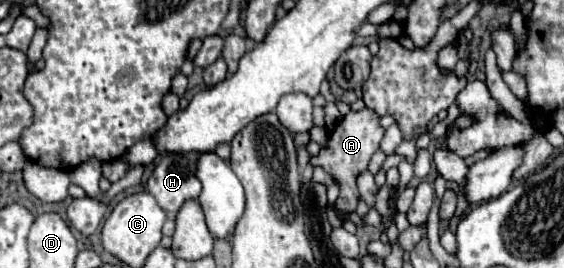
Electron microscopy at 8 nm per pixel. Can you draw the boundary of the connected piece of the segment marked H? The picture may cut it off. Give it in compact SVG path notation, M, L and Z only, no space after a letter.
M164 153L146 181L148 193L170 213L176 213L186 199L198 199L200 181L194 175L196 161L184 153Z

